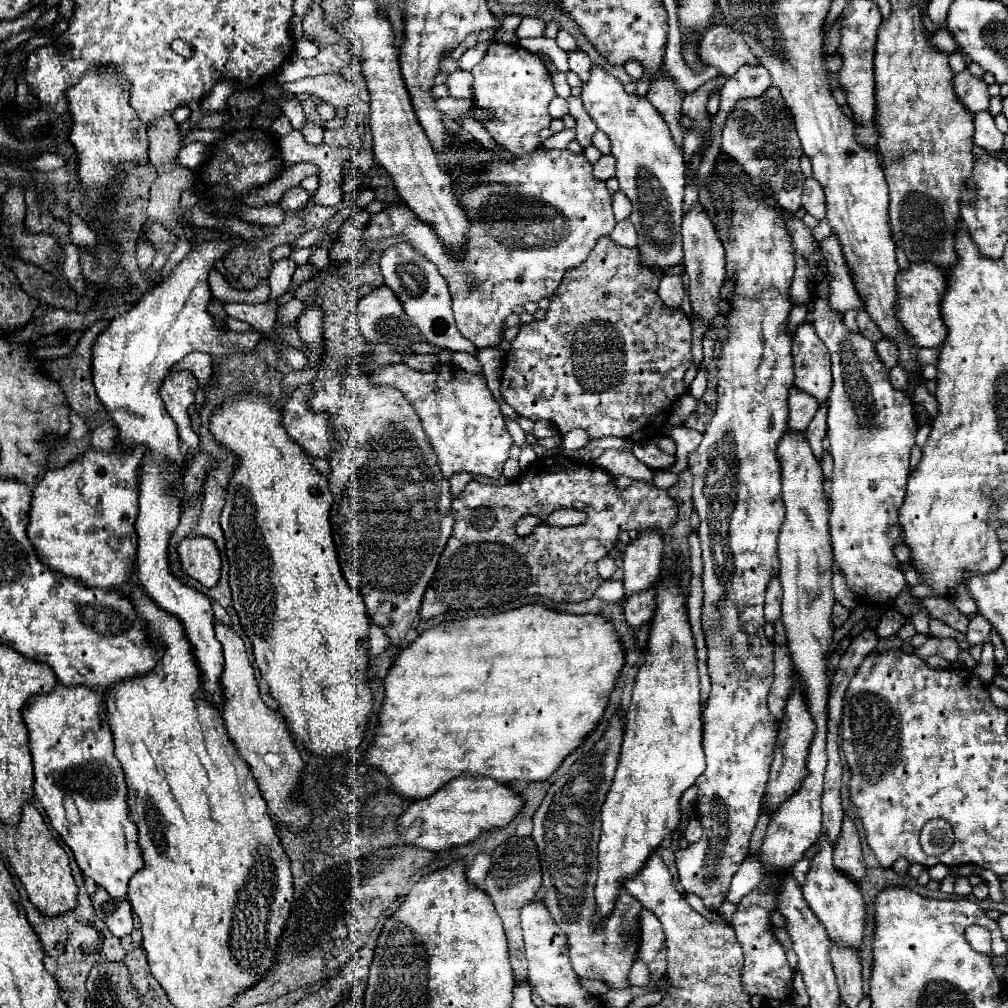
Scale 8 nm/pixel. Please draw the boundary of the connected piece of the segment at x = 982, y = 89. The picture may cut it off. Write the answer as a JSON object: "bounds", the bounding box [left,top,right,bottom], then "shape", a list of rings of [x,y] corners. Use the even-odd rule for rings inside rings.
{"bounds":[954,70,990,112],"shape":[[[968,70],[954,76],[954,92],[970,112],[988,110],[988,106],[990,106],[988,84],[980,78],[972,76]]]}

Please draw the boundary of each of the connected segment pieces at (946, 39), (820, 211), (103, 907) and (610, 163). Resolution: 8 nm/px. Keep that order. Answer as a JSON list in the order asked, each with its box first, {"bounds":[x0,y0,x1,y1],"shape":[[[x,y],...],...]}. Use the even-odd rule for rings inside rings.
[{"bounds":[932,28,958,52],"shape":[[[942,28],[942,30],[938,30],[936,34],[934,34],[934,38],[932,38],[942,50],[946,50],[946,52],[958,52],[958,46],[950,46],[950,32],[946,32],[946,28]]]},{"bounds":[802,178,826,220],"shape":[[[808,178],[804,184],[802,204],[804,204],[804,210],[818,220],[822,220],[826,216],[826,198],[824,198],[822,186],[814,178]]]},{"bounds":[92,888,134,938],"shape":[[[98,888],[96,894],[92,896],[92,904],[94,904],[94,910],[96,910],[98,918],[102,918],[106,922],[106,926],[110,928],[110,932],[114,936],[124,938],[124,936],[132,934],[134,918],[132,918],[130,902],[114,900],[108,892]]]},{"bounds":[594,154,614,180],"shape":[[[606,154],[594,164],[594,176],[598,180],[608,180],[614,176],[614,156]]]}]

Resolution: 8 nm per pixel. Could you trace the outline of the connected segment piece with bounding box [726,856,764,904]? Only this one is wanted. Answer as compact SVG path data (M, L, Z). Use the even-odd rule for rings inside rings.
M748 856L742 862L740 870L736 872L726 900L732 902L732 904L738 904L754 886L758 886L758 882L762 882L762 876L764 876L764 870L762 870L760 858L758 856Z

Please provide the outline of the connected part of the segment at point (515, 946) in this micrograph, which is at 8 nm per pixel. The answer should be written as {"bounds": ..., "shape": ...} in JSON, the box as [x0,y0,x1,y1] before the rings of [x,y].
{"bounds":[480,836,542,982],"shape":[[[512,836],[508,838],[500,848],[494,850],[492,854],[492,868],[484,880],[484,886],[480,886],[482,892],[486,892],[498,910],[506,936],[508,936],[508,946],[510,946],[510,962],[512,970],[518,982],[528,980],[528,964],[526,964],[526,954],[524,954],[524,940],[522,940],[522,926],[520,926],[520,908],[524,904],[530,904],[538,900],[538,892],[542,888],[542,872],[540,872],[540,858],[536,852],[536,844],[532,838],[518,838]]]}

